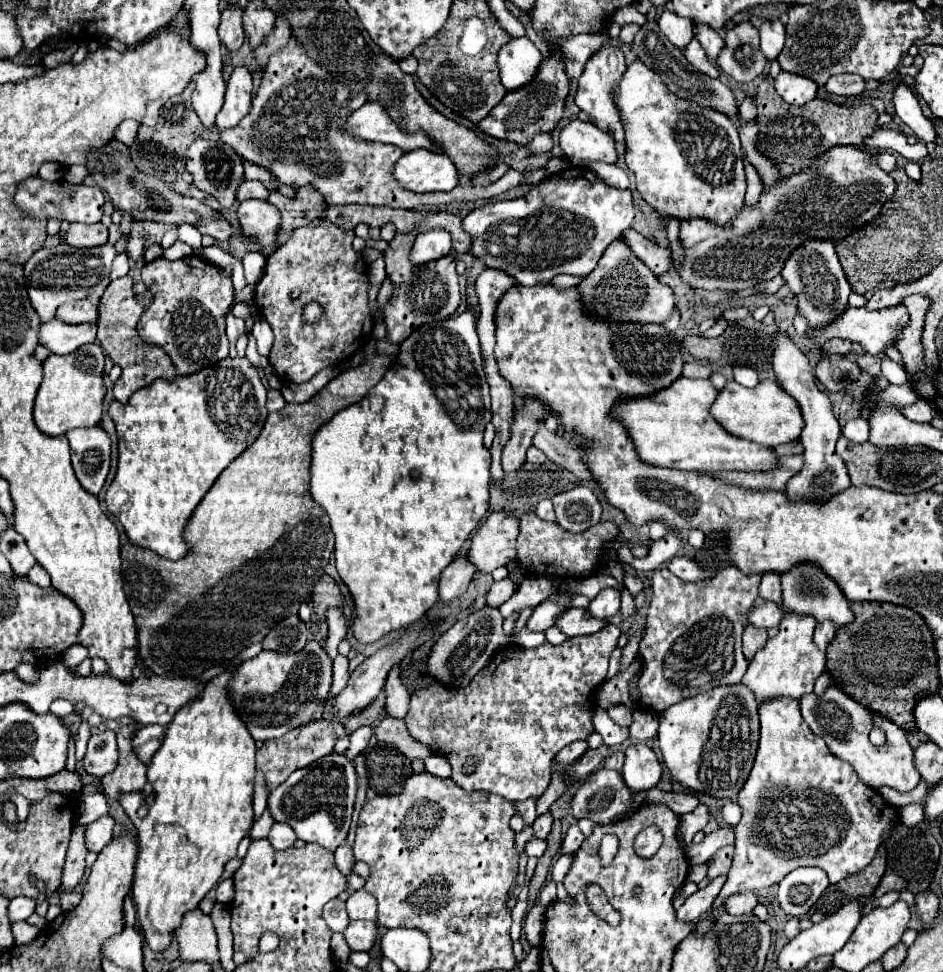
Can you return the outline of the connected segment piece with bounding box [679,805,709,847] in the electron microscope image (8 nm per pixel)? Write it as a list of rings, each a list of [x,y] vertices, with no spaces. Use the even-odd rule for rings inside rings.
[[[699,805],[695,811],[681,817],[681,821],[679,821],[679,843],[681,843],[681,847],[687,847],[691,843],[693,835],[707,825],[707,819],[709,819],[709,811],[705,805]]]

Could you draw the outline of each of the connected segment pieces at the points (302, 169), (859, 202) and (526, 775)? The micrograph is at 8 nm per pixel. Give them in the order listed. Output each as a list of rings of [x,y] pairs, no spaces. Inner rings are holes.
[[[291,39],[285,49],[269,59],[251,111],[241,119],[237,127],[221,131],[221,141],[233,147],[233,151],[243,159],[269,169],[269,173],[275,175],[283,185],[301,187],[311,183],[327,203],[335,205],[359,203],[393,209],[417,209],[425,205],[491,199],[519,183],[525,183],[523,175],[511,169],[489,187],[457,185],[447,193],[439,191],[425,195],[401,189],[391,173],[397,155],[401,155],[403,151],[397,151],[397,145],[365,141],[343,131],[345,117],[349,115],[349,111],[345,109],[349,97],[349,89],[333,81],[331,73],[327,73],[315,61],[307,59],[303,47],[297,45],[295,39]]]
[[[833,147],[831,151],[827,151],[827,161],[823,159],[809,169],[803,169],[801,173],[791,175],[781,183],[775,183],[769,191],[763,191],[755,209],[743,207],[737,219],[727,227],[729,231],[719,231],[719,227],[711,225],[705,219],[683,221],[679,233],[681,245],[685,247],[685,265],[681,269],[681,277],[691,287],[701,287],[709,291],[749,289],[759,281],[777,277],[789,253],[797,245],[801,245],[803,239],[823,237],[839,241],[847,237],[853,229],[873,221],[879,215],[883,203],[889,201],[893,191],[895,181],[891,179],[891,175],[879,169],[865,151],[859,151],[855,147]]]
[[[607,625],[592,635],[573,637],[563,645],[543,643],[537,649],[505,647],[483,667],[469,687],[459,691],[449,691],[437,683],[429,689],[415,691],[411,695],[411,711],[405,717],[409,733],[429,745],[435,753],[441,753],[453,765],[451,779],[467,789],[483,789],[497,793],[513,803],[525,801],[529,797],[541,797],[551,779],[551,759],[561,747],[573,741],[585,739],[593,731],[591,713],[595,709],[593,693],[603,683],[607,675],[607,663],[619,641],[619,627]],[[467,761],[475,763],[473,773],[465,773],[463,765]]]

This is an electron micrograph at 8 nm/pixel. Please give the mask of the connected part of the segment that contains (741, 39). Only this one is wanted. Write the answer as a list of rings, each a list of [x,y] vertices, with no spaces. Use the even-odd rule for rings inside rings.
[[[741,23],[727,31],[725,47],[717,67],[739,83],[749,83],[763,73],[767,57],[759,49],[759,31],[751,23]]]

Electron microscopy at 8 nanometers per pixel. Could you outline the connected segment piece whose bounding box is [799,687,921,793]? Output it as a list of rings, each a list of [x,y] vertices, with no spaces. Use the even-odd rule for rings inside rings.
[[[827,687],[821,697],[817,697],[815,693],[805,695],[799,703],[801,715],[811,731],[825,739],[829,751],[841,761],[849,763],[857,777],[865,781],[865,785],[873,787],[875,791],[879,791],[881,787],[891,787],[899,793],[907,793],[918,785],[921,776],[915,767],[913,749],[905,739],[905,731],[901,747],[873,747],[869,743],[869,731],[873,729],[873,725],[867,709],[837,687]]]

